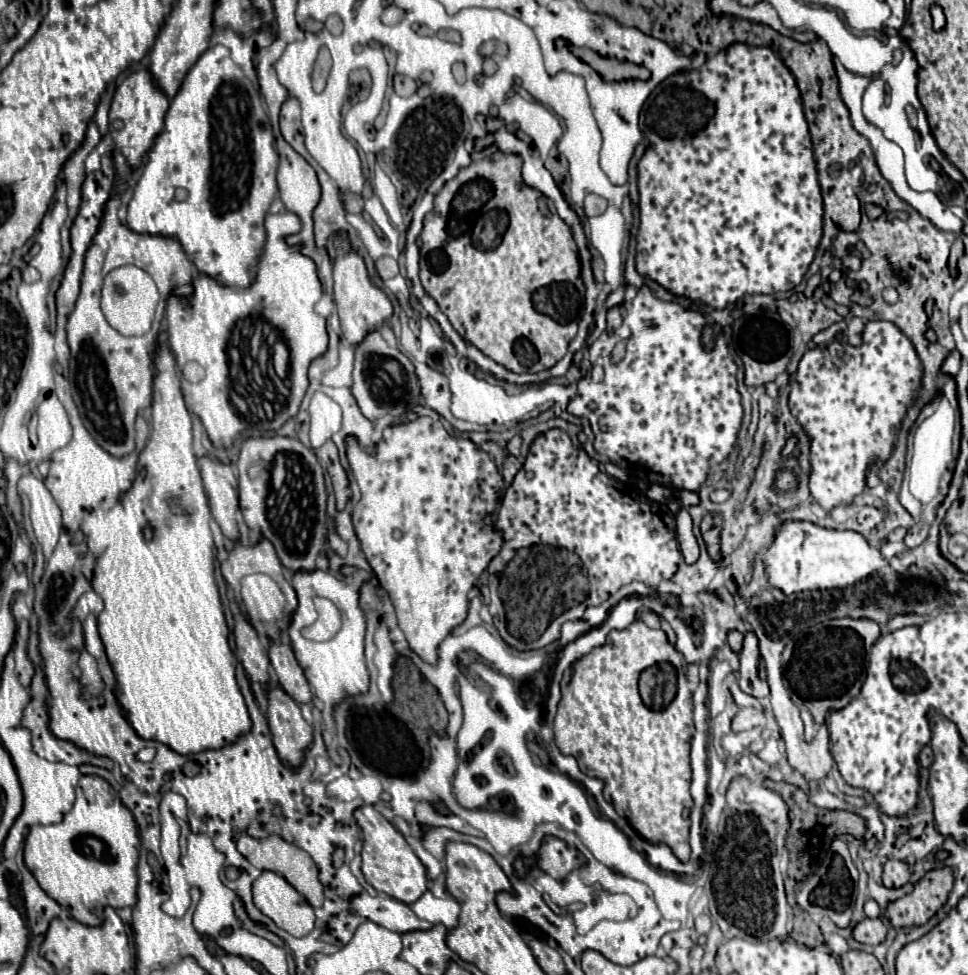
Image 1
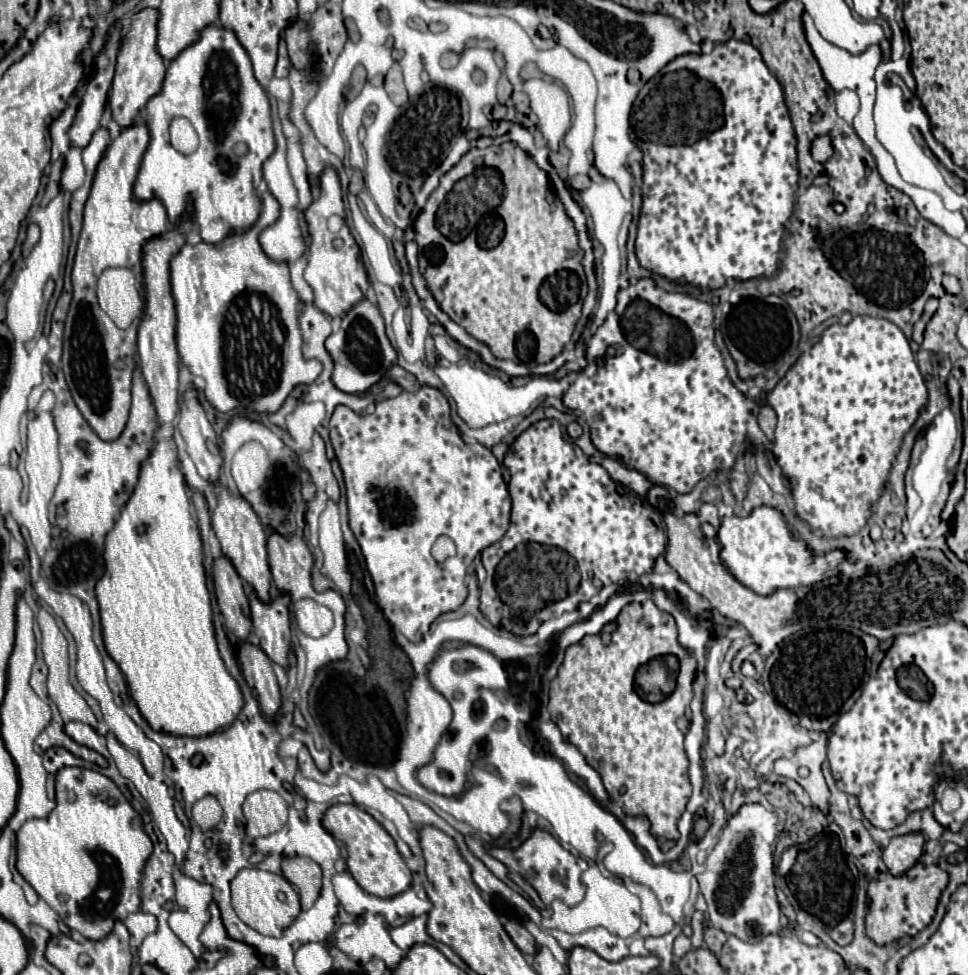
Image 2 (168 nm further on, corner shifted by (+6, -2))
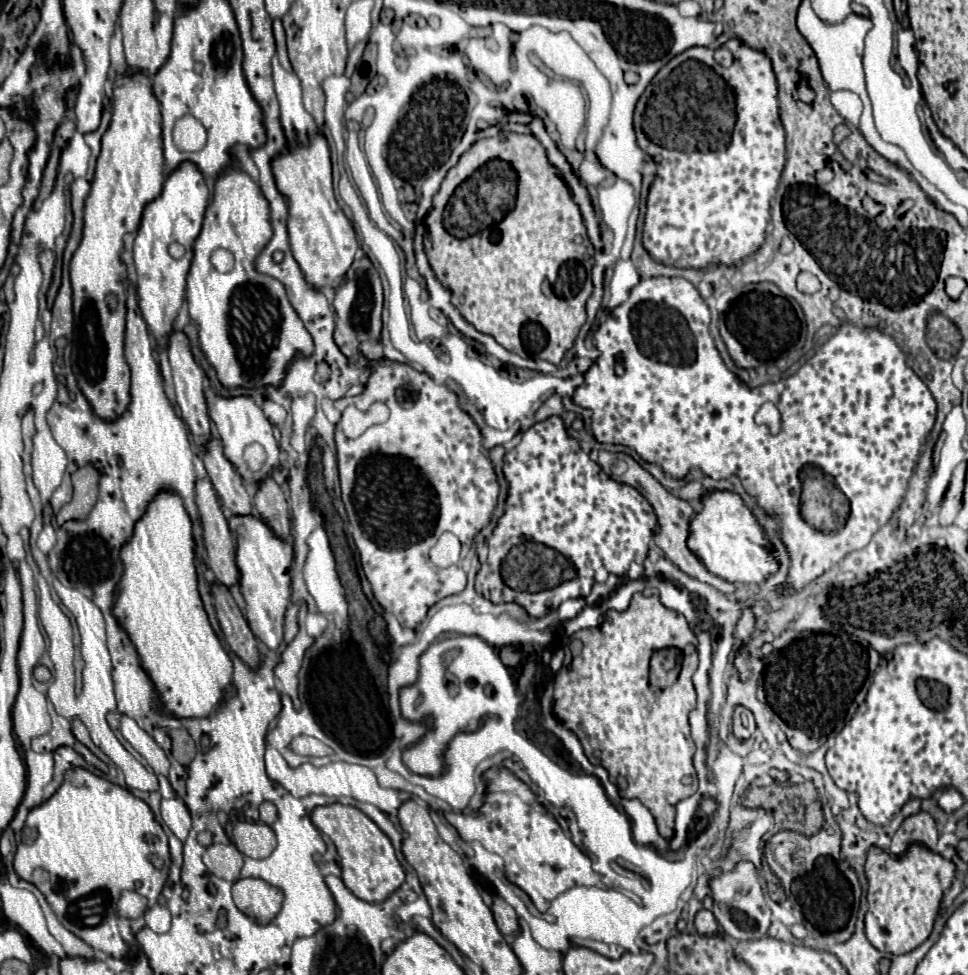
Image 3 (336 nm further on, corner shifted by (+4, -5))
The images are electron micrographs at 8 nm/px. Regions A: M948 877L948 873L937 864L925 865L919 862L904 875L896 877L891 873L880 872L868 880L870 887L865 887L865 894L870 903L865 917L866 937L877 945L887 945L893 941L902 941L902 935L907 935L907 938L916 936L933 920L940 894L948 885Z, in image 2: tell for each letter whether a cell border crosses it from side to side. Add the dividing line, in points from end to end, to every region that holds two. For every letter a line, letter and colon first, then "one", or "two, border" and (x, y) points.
A: one

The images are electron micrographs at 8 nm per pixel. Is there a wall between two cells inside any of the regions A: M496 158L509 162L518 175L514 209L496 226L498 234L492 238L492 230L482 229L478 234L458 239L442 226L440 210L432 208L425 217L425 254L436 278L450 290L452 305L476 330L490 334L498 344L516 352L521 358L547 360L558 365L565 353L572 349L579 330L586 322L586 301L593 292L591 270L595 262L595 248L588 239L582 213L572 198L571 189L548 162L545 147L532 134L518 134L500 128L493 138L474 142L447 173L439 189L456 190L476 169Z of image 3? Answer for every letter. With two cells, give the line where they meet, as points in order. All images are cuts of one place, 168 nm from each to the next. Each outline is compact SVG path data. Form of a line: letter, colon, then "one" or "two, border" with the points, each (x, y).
A: one

